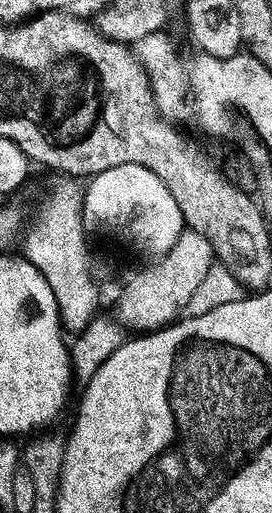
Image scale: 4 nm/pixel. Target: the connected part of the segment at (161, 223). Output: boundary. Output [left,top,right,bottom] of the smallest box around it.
[82,165,184,257]

